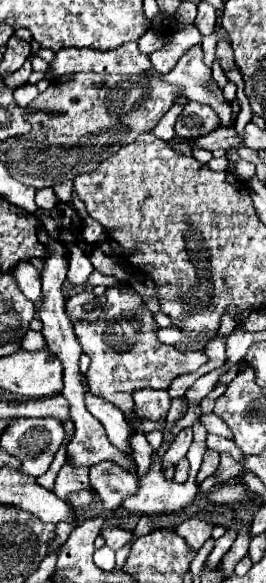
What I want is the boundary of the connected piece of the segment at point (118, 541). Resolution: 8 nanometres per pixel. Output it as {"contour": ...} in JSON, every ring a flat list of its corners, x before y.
{"contour":[[104,522,104,526,100,528,100,536,104,538,106,546,110,546,112,550,120,550,122,546,128,546,134,542,134,536,132,532,128,530,122,530,122,528,116,528,116,526,110,526]]}

